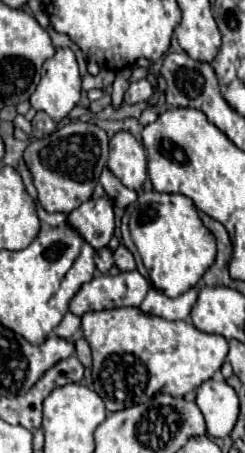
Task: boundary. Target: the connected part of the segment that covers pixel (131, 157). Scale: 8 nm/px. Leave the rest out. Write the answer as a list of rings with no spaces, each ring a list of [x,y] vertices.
[[[122,131],[110,139],[108,169],[128,187],[138,191],[146,181],[146,151],[140,141]]]

